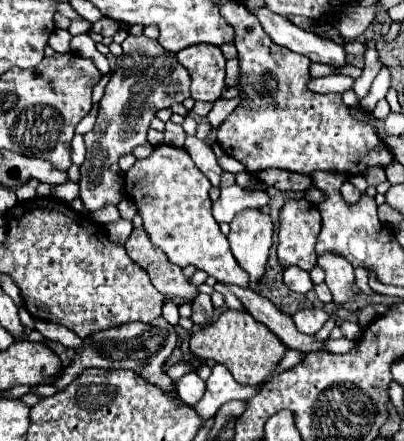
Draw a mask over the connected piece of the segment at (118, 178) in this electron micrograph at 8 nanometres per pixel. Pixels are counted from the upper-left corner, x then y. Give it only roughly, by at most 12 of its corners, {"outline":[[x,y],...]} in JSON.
{"outline":[[129,35],[95,127],[79,199],[119,205],[117,159],[147,143],[155,113],[191,77],[145,35]]}

